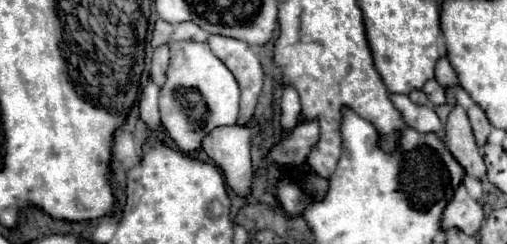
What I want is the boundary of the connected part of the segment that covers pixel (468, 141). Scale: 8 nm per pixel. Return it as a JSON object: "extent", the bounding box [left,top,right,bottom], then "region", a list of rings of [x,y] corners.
{"extent":[445,105,487,181],"region":[[[457,105],[449,113],[445,129],[447,129],[445,143],[451,151],[451,155],[457,159],[457,163],[465,169],[465,175],[473,177],[477,181],[483,181],[487,175],[487,167],[485,167],[483,153],[475,143],[473,131],[471,131],[471,125],[467,119],[467,111]]]}

